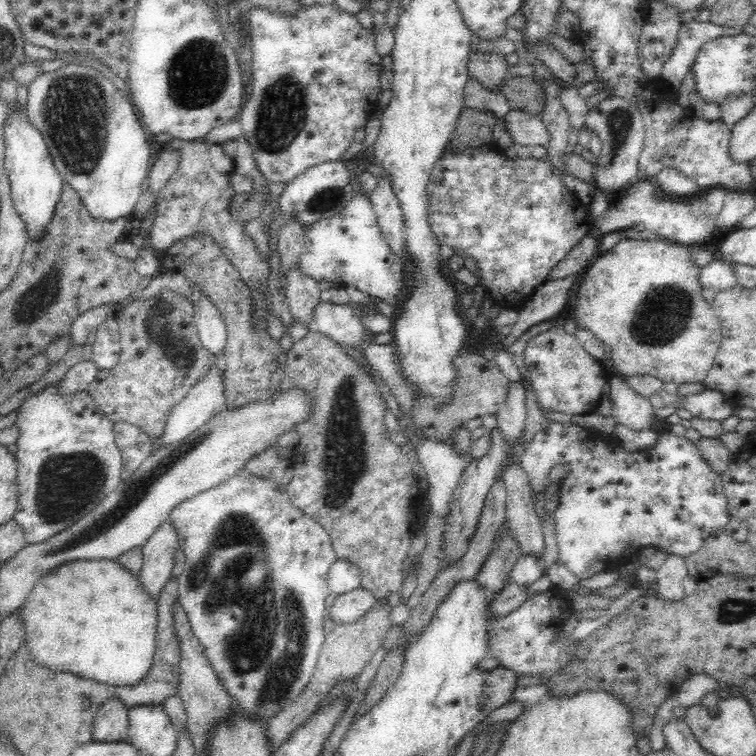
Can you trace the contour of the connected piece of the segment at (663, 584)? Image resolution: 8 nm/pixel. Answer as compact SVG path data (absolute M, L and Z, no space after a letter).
M669 554L664 564L656 571L657 596L668 601L677 601L685 596L683 580L688 576L685 557Z

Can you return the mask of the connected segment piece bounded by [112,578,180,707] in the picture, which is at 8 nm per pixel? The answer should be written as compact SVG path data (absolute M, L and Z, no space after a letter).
M172 579L162 588L156 599L157 623L155 634L155 653L151 667L139 683L113 688L112 697L116 697L127 707L136 705L162 705L172 695L177 694L179 683L179 640L173 625L172 605L178 601L178 582Z

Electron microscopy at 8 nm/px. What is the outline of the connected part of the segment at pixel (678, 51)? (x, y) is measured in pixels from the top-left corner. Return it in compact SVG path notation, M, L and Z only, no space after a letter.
M710 20L682 22L674 50L669 60L664 62L658 76L666 79L670 86L677 90L686 73L691 70L698 51L706 42L719 36L734 36L740 33L742 33L742 26L718 26Z

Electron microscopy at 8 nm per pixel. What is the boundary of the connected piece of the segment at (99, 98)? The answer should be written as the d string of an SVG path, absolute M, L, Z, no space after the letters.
M76 63L40 73L27 90L28 100L23 112L28 122L42 133L57 171L78 192L87 211L102 221L132 215L142 182L155 159L150 157L150 134L143 129L131 100L96 68Z

